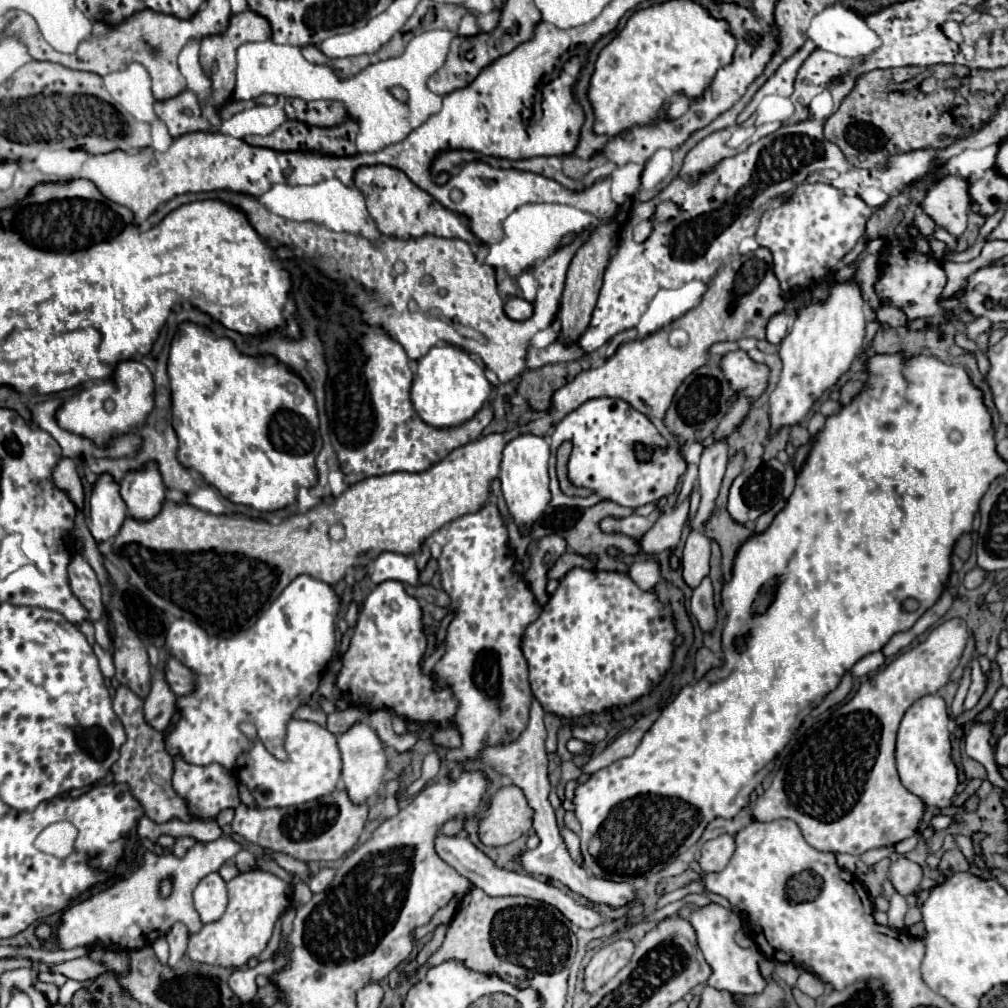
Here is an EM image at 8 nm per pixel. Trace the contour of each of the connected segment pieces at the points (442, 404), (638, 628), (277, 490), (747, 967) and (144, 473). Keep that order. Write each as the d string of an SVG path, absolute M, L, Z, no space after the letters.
M452 344L432 346L428 354L418 360L416 378L410 388L410 398L418 416L436 428L450 428L470 420L490 396L490 382L484 376L484 366L472 360L468 352Z
M582 568L570 570L542 608L540 618L528 626L524 636L522 648L530 668L534 698L546 712L554 712L562 718L578 718L588 712L602 712L610 706L632 704L638 696L650 692L672 664L676 628L670 616L670 608L662 604L654 592L640 590L626 574Z
M182 322L178 326L178 334L172 342L170 348L170 358L168 358L168 376L170 376L170 386L172 386L172 426L178 436L178 462L182 466L190 466L198 474L204 476L204 480L220 490L224 498L228 498L234 504L244 504L244 506L254 506L260 512L270 512L276 508L284 508L286 504L292 504L296 500L296 492L302 486L312 486L316 484L316 456L322 448L322 436L318 428L318 412L316 412L316 402L304 380L294 374L288 366L278 362L274 356L246 356L238 352L234 342L230 338L218 338L210 330L194 324L194 322Z
M710 902L702 908L696 908L688 916L688 922L694 926L696 936L698 936L698 946L702 950L706 962L714 970L714 974L708 978L710 986L714 986L718 990L730 990L732 994L758 994L766 988L766 980L758 968L758 962L764 958L764 954L756 946L742 948L734 942L734 934L742 926L742 920L736 914L722 908L720 904Z
M148 462L140 470L126 472L120 486L120 494L132 518L150 520L162 510L166 486L156 462Z

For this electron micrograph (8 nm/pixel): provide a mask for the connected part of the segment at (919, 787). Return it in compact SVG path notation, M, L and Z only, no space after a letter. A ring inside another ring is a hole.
M930 694L914 702L904 714L896 738L896 764L900 782L906 790L916 794L924 806L944 808L956 795L958 786L957 768L950 756L950 732L948 732L948 710L940 696Z

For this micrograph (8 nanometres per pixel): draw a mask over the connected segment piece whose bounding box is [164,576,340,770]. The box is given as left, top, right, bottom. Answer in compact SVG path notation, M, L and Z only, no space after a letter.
M298 576L286 586L286 590L282 590L282 594L250 630L238 632L232 638L210 636L190 620L174 620L168 630L164 648L166 652L182 660L188 668L198 672L198 682L196 690L190 696L178 698L178 710L182 710L182 718L166 740L168 754L180 754L186 762L202 766L218 762L224 768L232 770L236 766L236 758L250 748L250 740L240 732L240 722L250 722L256 726L264 746L276 758L284 760L286 724L292 718L294 710L310 700L320 684L322 674L328 670L328 662L334 656L334 620L338 610L340 596L330 584L314 580L310 576Z

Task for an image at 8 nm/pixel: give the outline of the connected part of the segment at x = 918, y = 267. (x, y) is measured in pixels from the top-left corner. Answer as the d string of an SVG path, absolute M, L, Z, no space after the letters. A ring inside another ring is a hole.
M908 240L892 242L890 246L892 250L888 254L888 262L882 270L880 280L876 282L878 298L885 306L902 310L908 321L927 319L942 314L939 305L936 306L936 298L942 294L946 286L946 272L942 270L942 264L934 256L918 254Z

